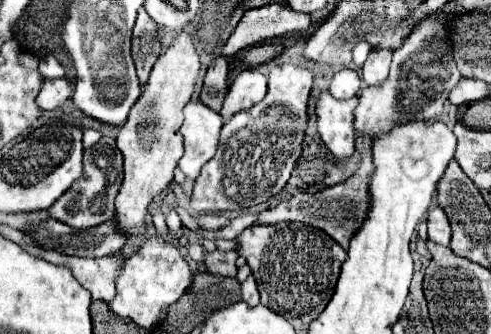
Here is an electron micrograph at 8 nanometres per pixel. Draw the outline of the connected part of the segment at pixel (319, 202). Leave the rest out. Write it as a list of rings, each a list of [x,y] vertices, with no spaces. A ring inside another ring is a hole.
[[[371,153],[361,155],[357,173],[353,177],[349,177],[347,181],[343,181],[327,191],[319,191],[315,195],[299,193],[299,195],[291,197],[289,201],[281,201],[275,209],[261,211],[255,223],[259,223],[259,225],[267,225],[267,223],[275,225],[275,223],[283,223],[283,221],[307,223],[317,229],[323,229],[327,235],[331,235],[339,245],[343,245],[347,249],[349,239],[351,239],[355,227],[359,225],[359,219],[363,219],[363,211],[367,211],[367,179],[371,179]]]

